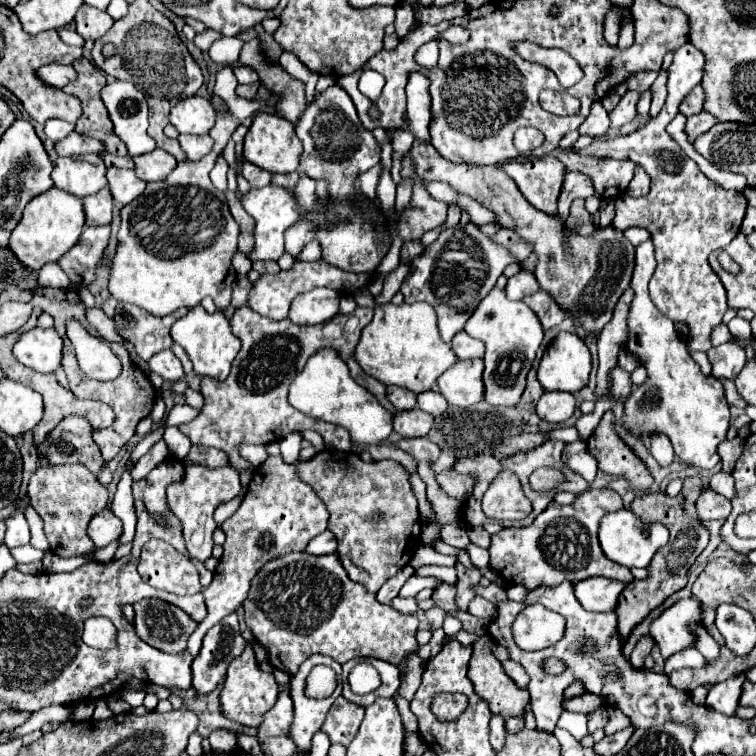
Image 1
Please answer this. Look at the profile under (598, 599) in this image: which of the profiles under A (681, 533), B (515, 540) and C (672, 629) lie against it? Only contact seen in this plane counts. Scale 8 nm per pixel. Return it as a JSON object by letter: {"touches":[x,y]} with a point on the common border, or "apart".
{"A":{"touches":[618,597]},"B":{"touches":[601,575]},"C":"apart"}

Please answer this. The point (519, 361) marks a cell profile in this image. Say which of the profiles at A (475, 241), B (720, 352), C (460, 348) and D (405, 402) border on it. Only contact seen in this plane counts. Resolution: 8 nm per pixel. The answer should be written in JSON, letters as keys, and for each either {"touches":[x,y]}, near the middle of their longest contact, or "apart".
{"A":{"touches":[476,307]},"B":"apart","C":{"touches":[477,339]},"D":"apart"}

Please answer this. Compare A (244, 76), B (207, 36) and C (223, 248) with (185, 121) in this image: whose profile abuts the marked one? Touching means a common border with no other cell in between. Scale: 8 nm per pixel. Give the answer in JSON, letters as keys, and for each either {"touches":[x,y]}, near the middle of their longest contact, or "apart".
{"A":"apart","B":"apart","C":{"touches":[214,122]}}

